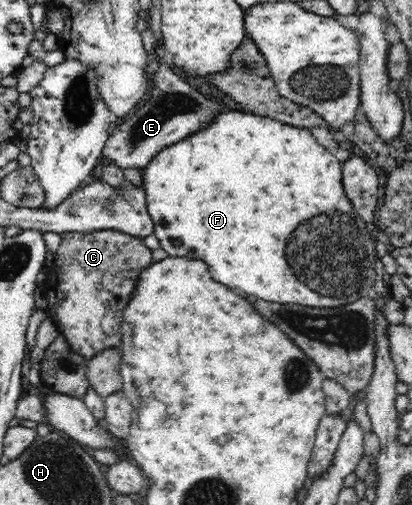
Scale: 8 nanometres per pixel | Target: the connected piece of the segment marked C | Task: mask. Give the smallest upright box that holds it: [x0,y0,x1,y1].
[43,229,153,360]

